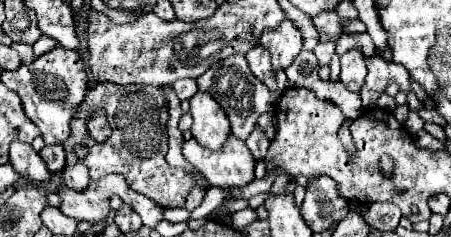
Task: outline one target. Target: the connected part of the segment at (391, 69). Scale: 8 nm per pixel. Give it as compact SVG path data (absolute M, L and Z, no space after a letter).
M371 56L371 58L367 58L367 70L369 70L369 74L359 92L365 108L373 108L377 104L379 96L385 92L389 82L397 82L399 90L405 94L411 92L411 84L409 84L411 76L403 66L399 66L395 62L387 62L379 56Z

